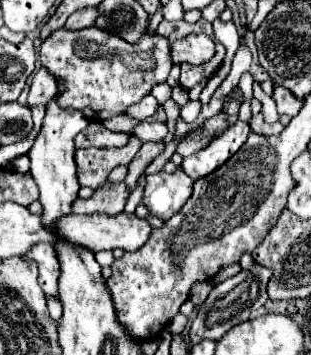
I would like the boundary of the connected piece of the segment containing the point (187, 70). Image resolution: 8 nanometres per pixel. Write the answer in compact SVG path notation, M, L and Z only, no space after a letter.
M216 40L216 56L200 66L192 66L192 64L182 64L182 76L180 76L180 84L190 90L192 86L196 86L198 82L210 78L210 74L222 64L224 60L224 46Z

